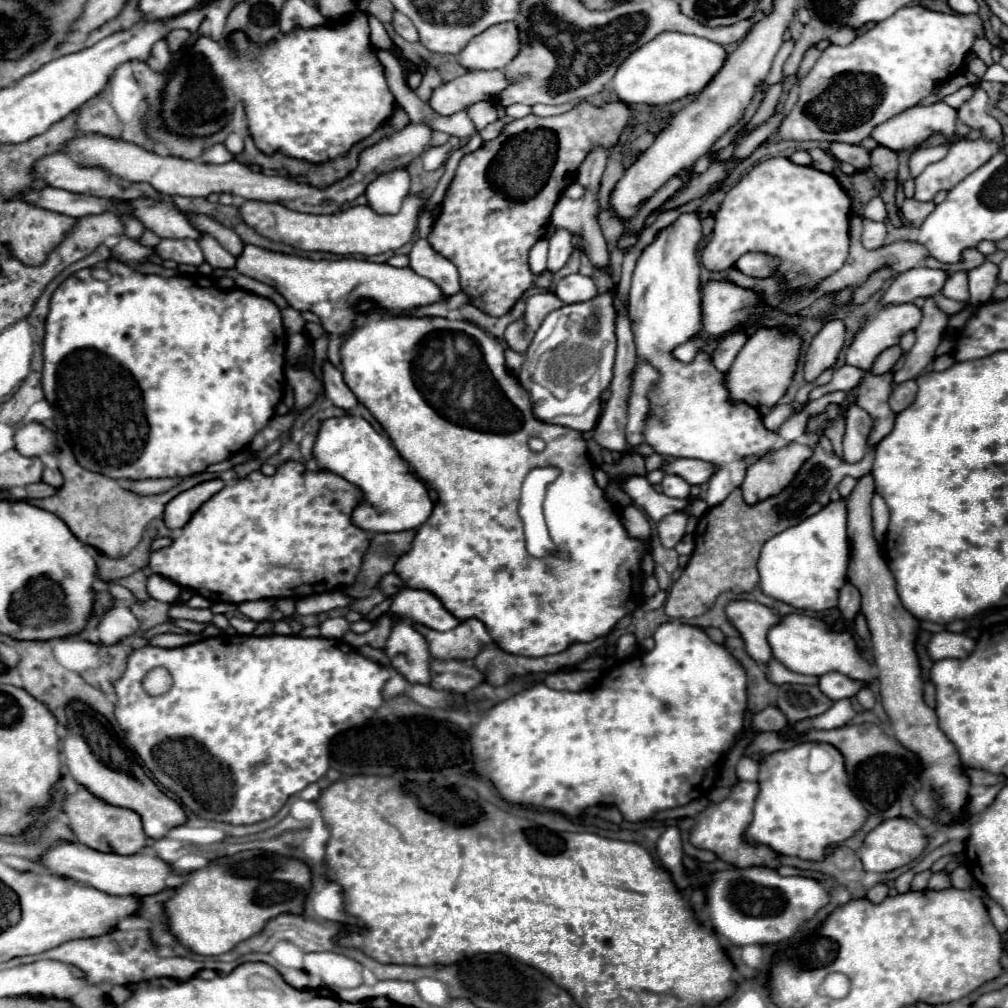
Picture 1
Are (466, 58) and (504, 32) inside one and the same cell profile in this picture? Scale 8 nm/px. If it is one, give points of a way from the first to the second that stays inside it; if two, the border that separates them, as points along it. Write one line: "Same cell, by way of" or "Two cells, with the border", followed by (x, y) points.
Same cell, by way of (489, 53)

